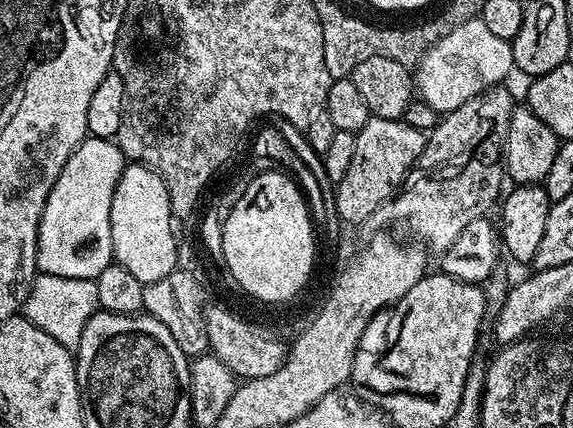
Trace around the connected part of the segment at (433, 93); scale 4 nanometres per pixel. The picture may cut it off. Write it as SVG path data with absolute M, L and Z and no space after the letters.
M478 17L451 29L451 33L425 52L415 68L415 87L427 105L439 113L448 113L489 87L504 84L513 70L512 42L495 37Z

